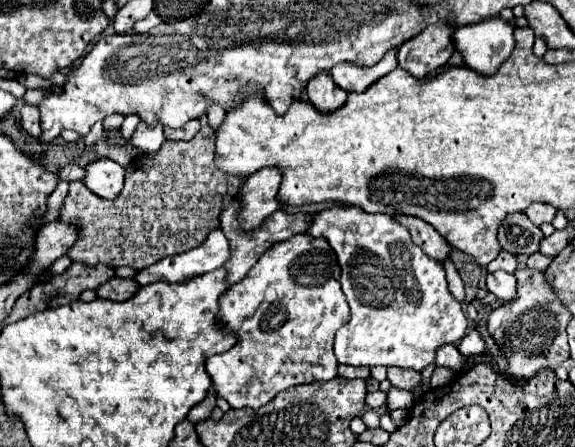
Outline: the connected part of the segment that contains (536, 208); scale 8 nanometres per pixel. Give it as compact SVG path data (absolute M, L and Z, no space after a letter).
M534 202L526 208L526 214L532 220L532 224L540 226L542 222L552 222L552 218L556 214L556 208L552 208L550 204L544 204L544 202Z

